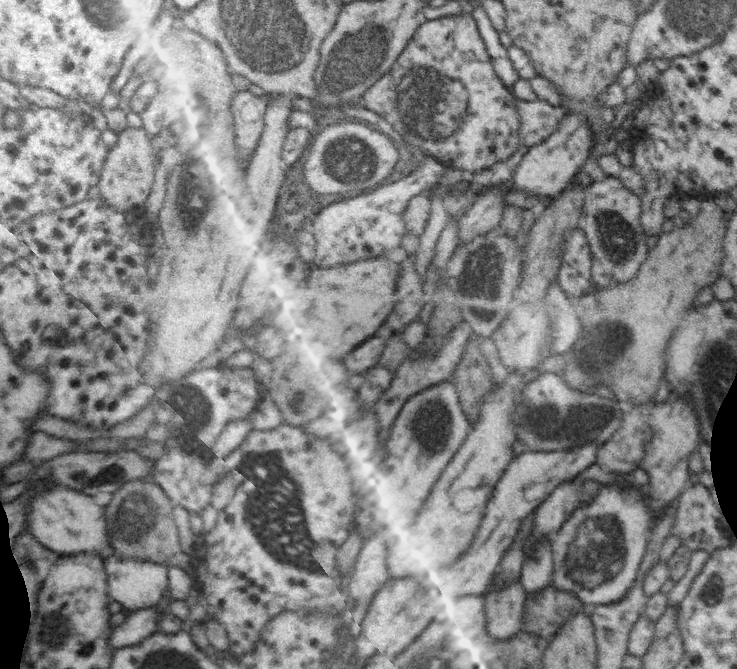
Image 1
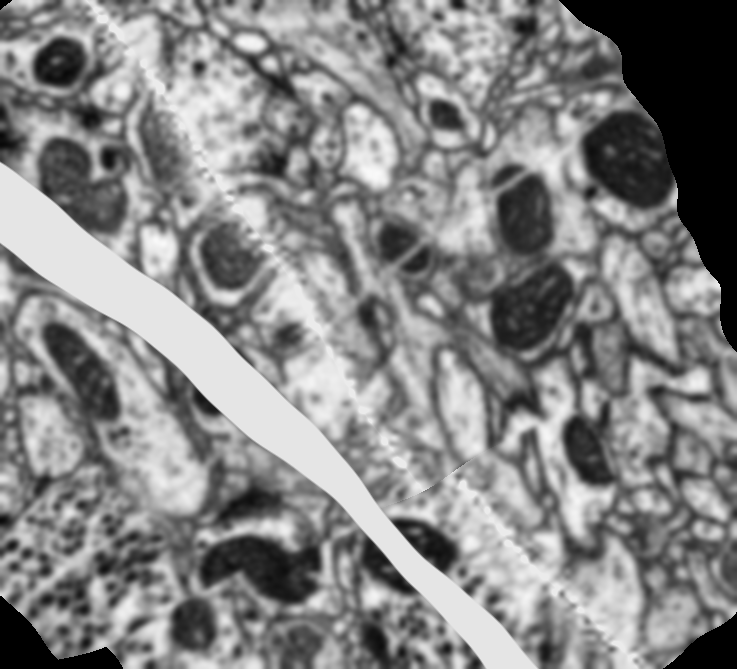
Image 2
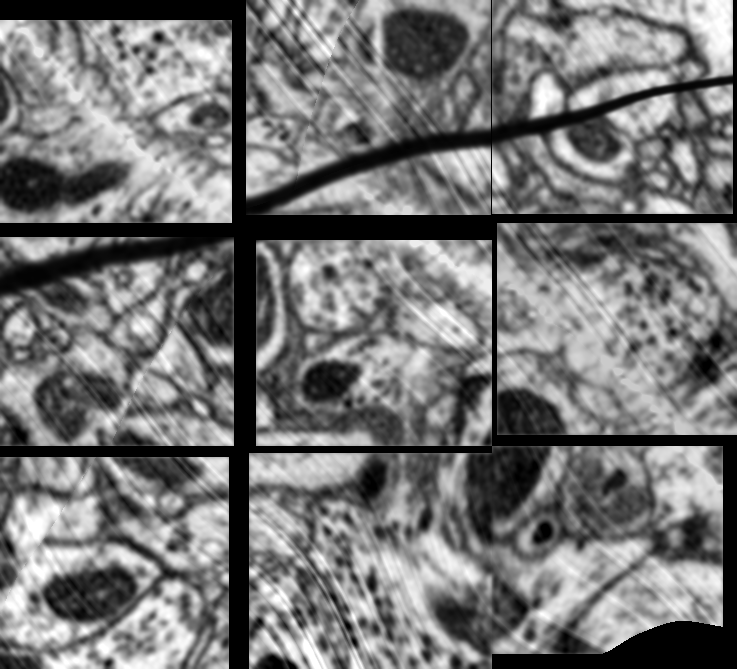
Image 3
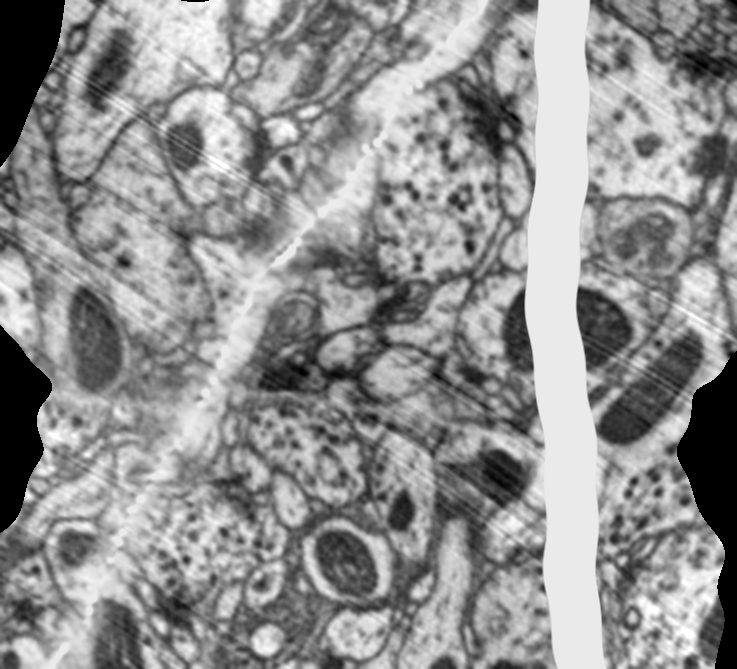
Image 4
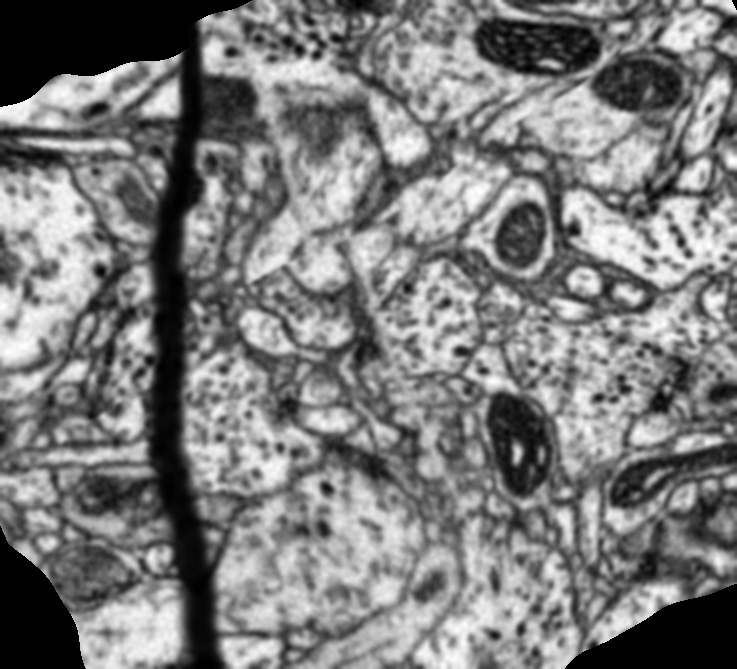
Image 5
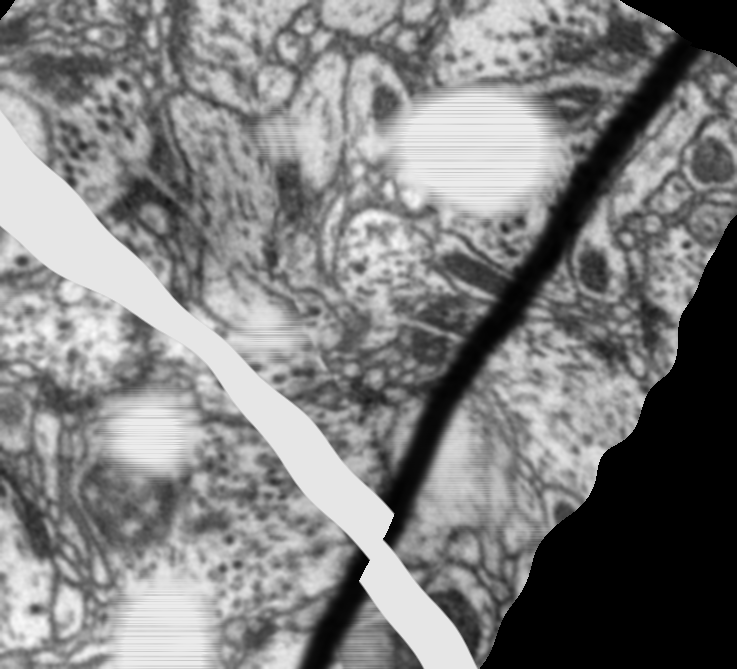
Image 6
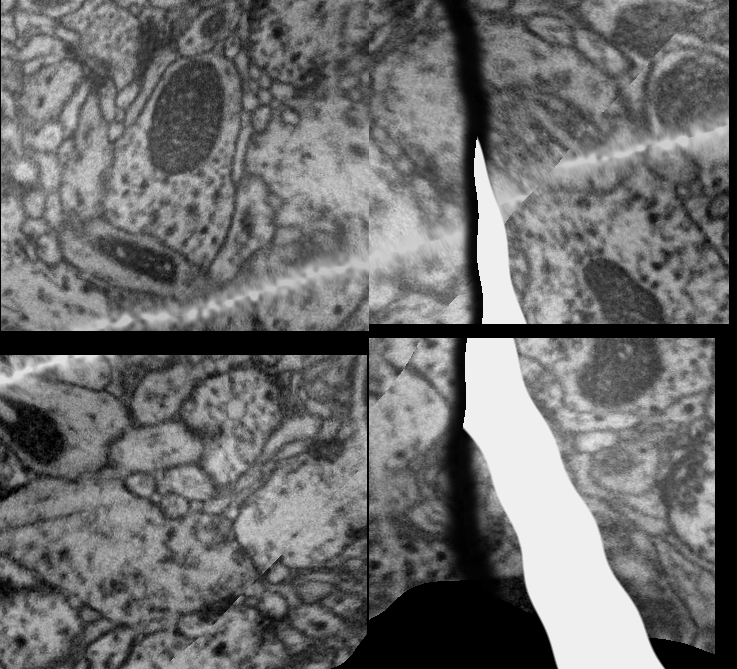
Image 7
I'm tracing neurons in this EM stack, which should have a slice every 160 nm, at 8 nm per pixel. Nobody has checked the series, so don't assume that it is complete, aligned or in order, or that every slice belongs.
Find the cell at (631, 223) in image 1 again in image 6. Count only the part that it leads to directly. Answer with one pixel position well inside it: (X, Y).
(601, 269)

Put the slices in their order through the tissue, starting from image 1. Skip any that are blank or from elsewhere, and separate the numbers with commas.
1, 2, 3, 4, 5, 6, 7

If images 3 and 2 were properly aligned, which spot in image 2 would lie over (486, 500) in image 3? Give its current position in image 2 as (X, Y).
(210, 565)

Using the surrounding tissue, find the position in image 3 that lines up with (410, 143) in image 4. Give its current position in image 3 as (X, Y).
(658, 289)

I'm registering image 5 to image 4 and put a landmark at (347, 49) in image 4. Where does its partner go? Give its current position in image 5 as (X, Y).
(105, 482)

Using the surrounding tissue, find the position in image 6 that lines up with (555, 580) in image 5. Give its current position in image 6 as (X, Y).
(584, 347)

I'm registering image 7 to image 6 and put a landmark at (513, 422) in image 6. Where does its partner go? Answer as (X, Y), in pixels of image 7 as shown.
(406, 6)

